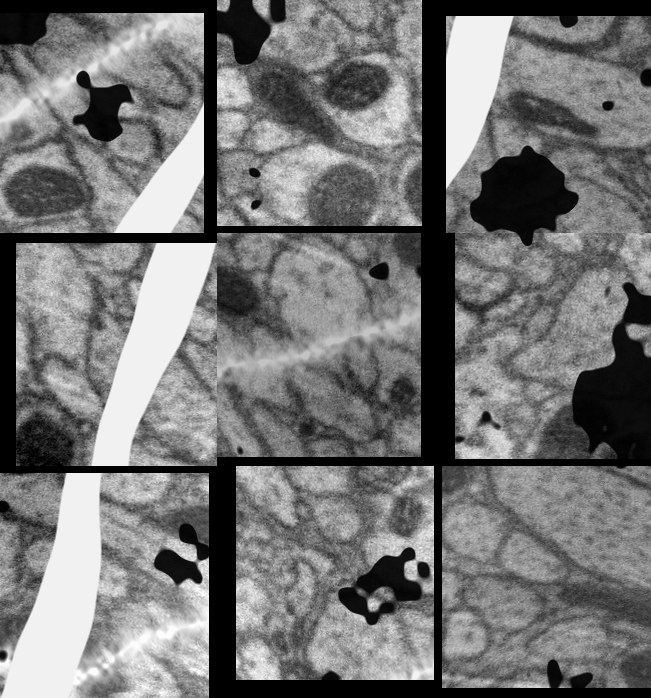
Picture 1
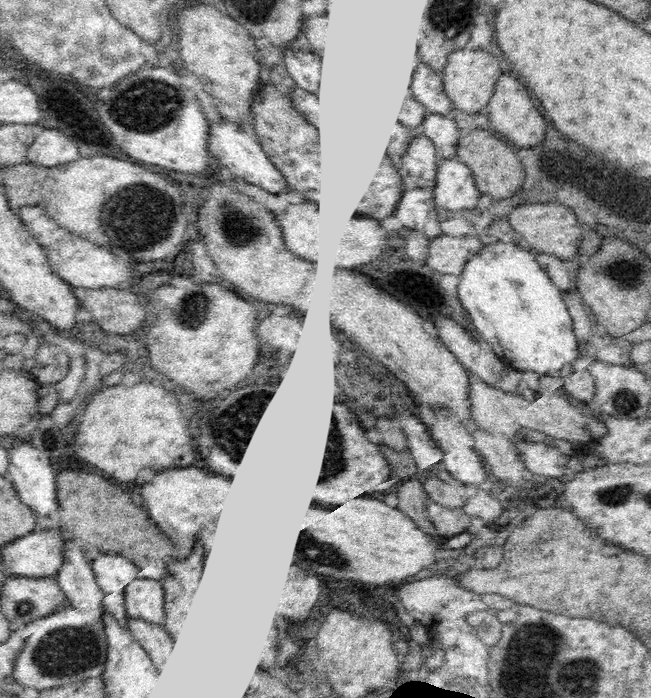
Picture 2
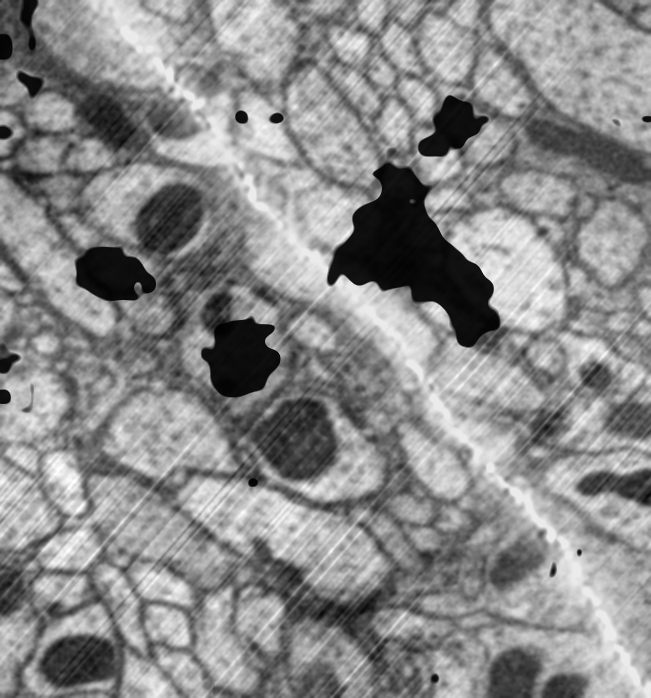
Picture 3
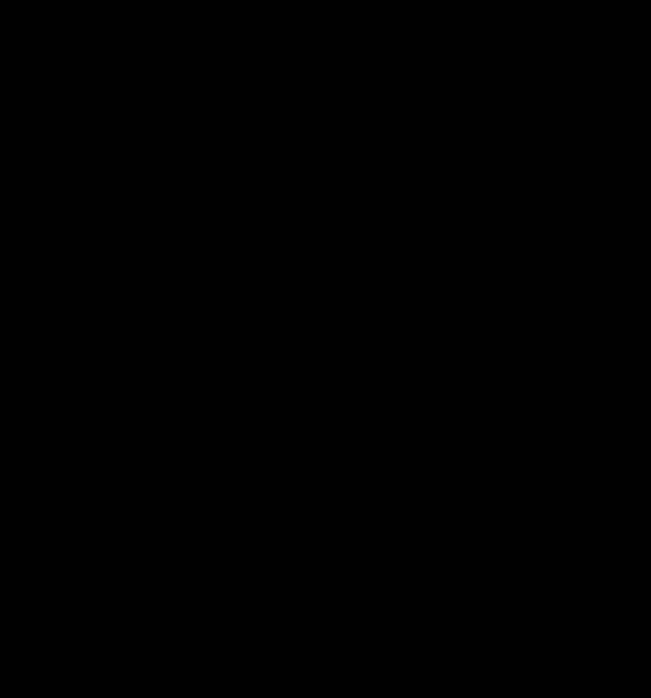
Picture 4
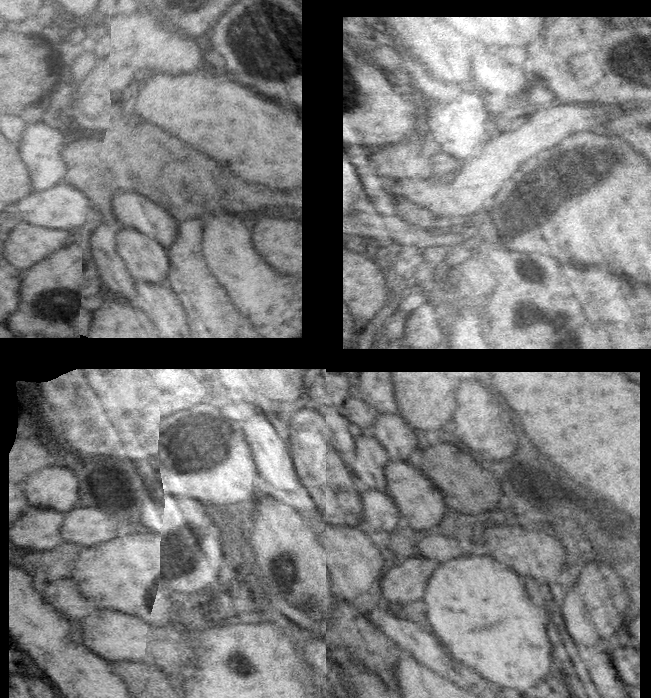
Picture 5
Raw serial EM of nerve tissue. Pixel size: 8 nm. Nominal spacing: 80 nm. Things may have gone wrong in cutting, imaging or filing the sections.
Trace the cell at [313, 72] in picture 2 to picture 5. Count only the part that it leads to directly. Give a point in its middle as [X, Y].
[328, 388]

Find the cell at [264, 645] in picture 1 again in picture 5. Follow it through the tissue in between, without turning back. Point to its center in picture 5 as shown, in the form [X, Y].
[42, 148]

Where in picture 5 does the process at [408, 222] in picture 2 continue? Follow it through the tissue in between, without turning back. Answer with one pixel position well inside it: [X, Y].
[377, 507]

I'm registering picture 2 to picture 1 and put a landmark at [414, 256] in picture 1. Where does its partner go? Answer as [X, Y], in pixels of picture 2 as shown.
[619, 287]

